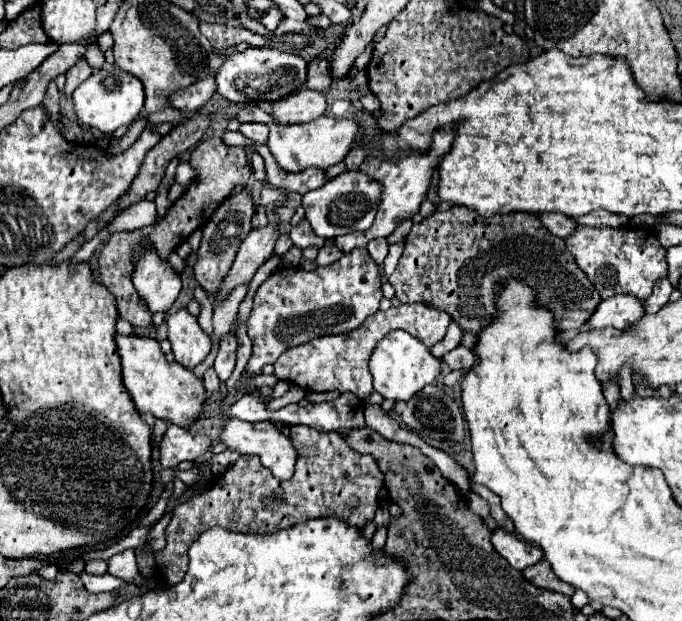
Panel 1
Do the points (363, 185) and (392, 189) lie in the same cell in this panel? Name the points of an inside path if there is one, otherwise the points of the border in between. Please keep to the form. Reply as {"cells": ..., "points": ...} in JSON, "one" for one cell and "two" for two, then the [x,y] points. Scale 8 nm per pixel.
{"cells":"two","points":[[371,226],[375,221],[377,210],[380,209],[383,187],[381,181],[375,180],[373,177],[365,174],[365,172],[361,172],[360,169]]}

